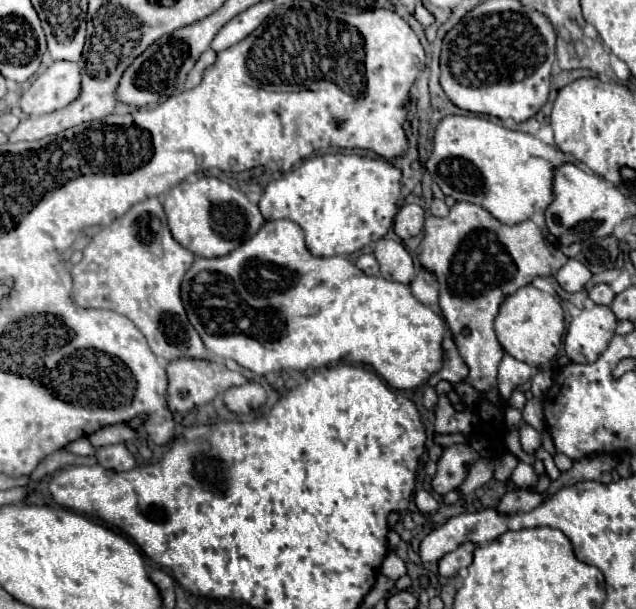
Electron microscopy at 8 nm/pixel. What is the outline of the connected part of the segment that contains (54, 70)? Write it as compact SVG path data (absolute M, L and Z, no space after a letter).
M55 61L23 93L21 109L29 117L45 115L69 105L81 91L81 67L73 61Z

